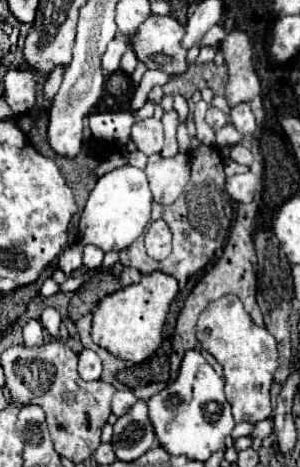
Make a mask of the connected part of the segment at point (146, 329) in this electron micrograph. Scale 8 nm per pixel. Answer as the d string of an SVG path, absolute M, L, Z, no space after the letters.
M162 271L142 275L140 283L132 283L114 291L102 301L98 301L96 311L92 313L92 339L96 345L108 349L112 355L124 361L142 363L146 361L162 341L162 327L172 299L178 293L178 281Z

